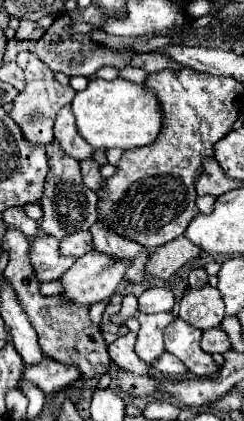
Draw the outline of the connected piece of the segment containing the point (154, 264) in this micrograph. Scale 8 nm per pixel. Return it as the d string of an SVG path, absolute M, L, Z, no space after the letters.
M181 235L181 237L173 239L171 243L157 247L149 255L145 269L149 275L155 275L159 279L169 279L181 265L195 259L199 253L201 253L201 249Z

